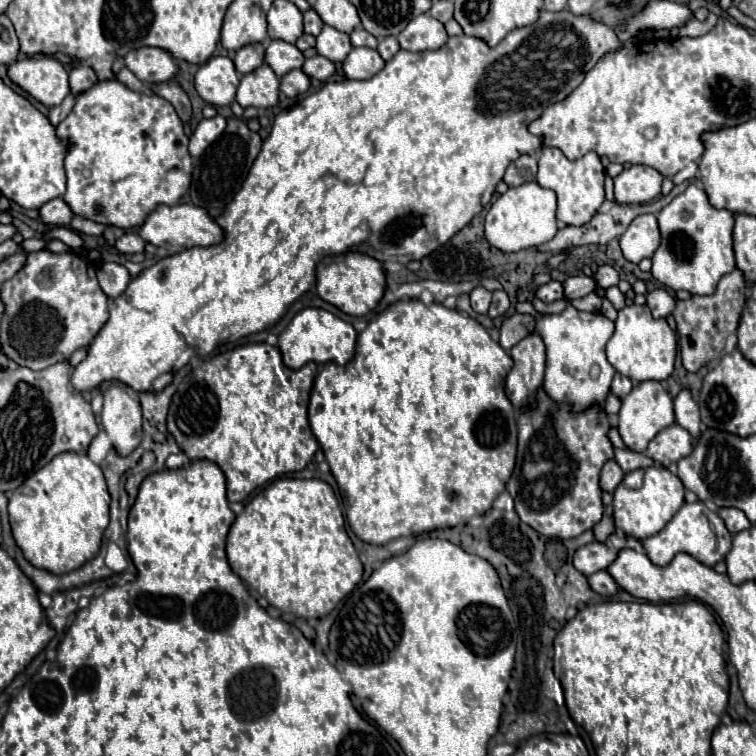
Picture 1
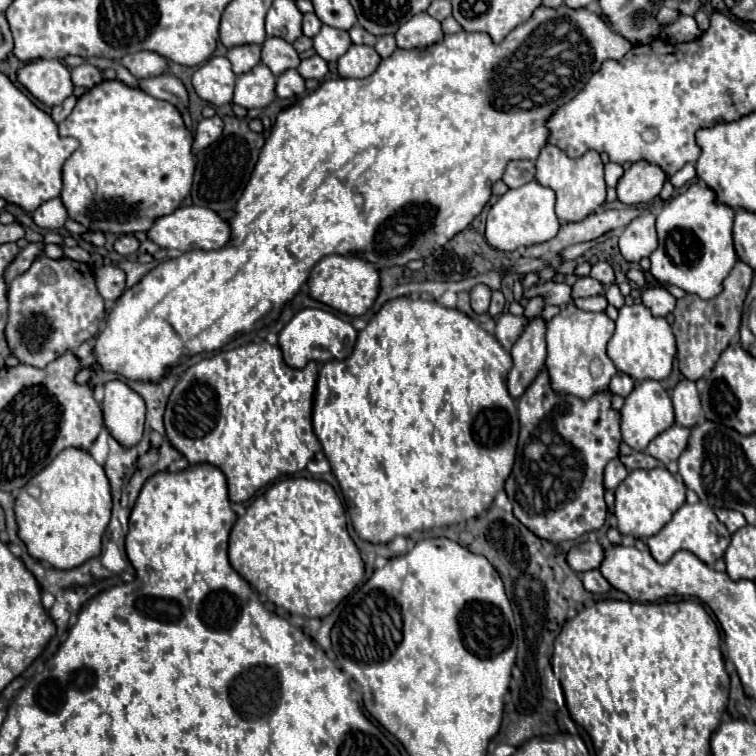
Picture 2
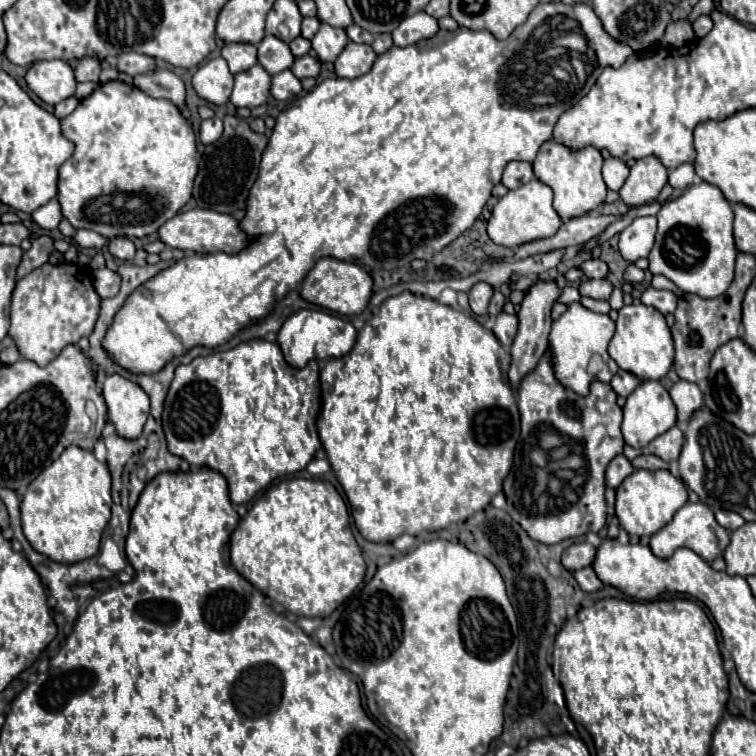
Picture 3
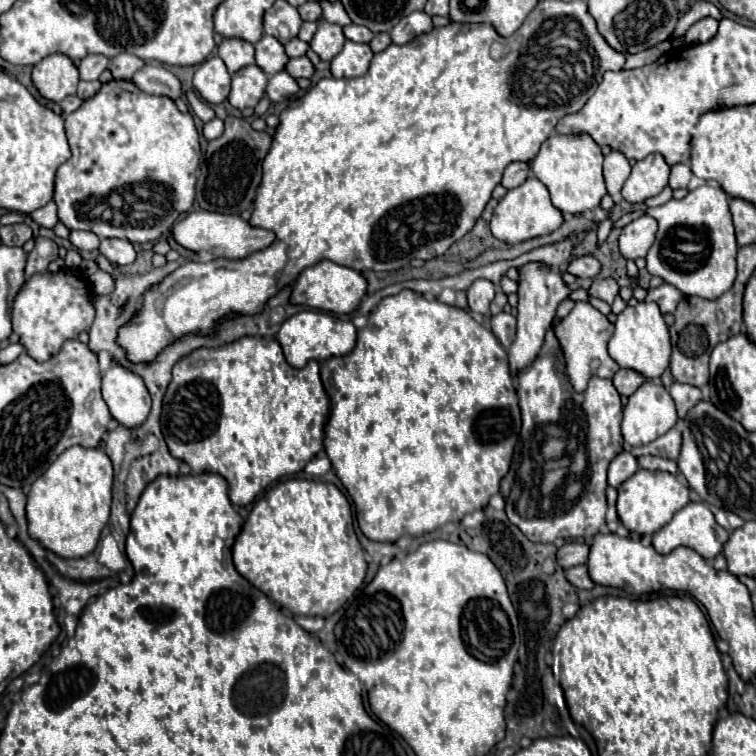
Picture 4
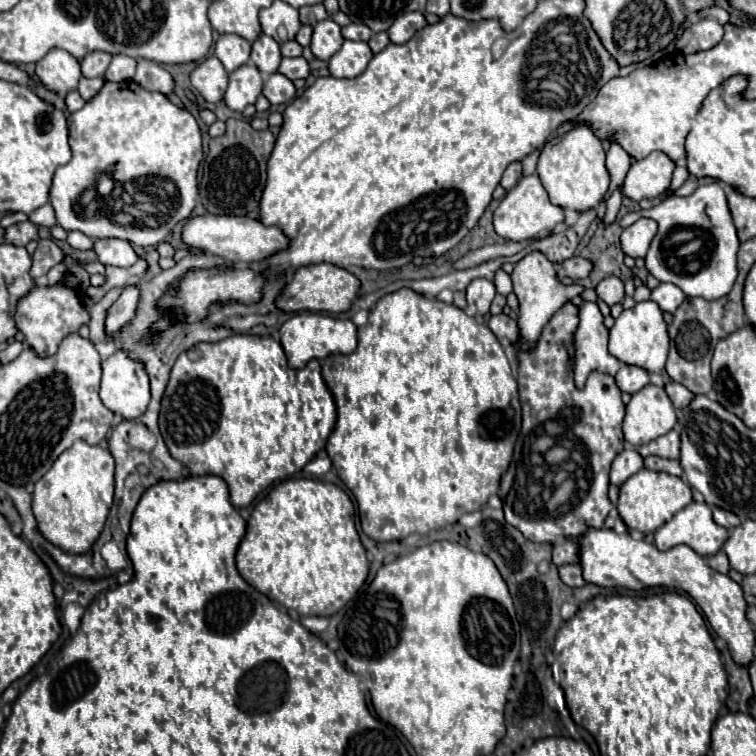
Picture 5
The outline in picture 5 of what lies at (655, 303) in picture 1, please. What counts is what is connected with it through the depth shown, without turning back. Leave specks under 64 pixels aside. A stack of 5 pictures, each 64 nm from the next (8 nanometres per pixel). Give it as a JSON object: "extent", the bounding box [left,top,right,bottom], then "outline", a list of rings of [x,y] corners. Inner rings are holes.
{"extent":[650,284,684,312],"outline":[[[660,284],[658,288],[652,290],[652,296],[650,296],[664,312],[676,312],[676,308],[684,302],[684,292],[674,286],[674,284]]]}

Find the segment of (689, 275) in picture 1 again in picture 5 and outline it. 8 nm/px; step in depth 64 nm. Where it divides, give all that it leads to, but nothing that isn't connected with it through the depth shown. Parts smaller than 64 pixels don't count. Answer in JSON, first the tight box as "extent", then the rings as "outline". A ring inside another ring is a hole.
{"extent":[618,184,740,300],"outline":[[[720,184],[698,186],[696,192],[686,198],[668,196],[650,210],[628,213],[618,224],[626,228],[641,217],[658,222],[658,234],[646,254],[646,268],[652,276],[660,282],[676,284],[686,296],[700,296],[706,300],[718,300],[732,290],[738,276],[736,252],[740,240]]]}

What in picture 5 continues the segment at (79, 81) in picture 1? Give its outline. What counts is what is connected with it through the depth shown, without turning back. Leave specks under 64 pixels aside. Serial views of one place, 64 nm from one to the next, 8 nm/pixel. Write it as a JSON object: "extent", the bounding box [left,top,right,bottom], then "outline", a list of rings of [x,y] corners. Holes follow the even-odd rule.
{"extent":[80,52,112,78],"outline":[[[90,52],[90,54],[86,54],[80,62],[82,76],[86,76],[86,78],[104,76],[110,60],[112,60],[112,54],[108,54],[108,52]]]}

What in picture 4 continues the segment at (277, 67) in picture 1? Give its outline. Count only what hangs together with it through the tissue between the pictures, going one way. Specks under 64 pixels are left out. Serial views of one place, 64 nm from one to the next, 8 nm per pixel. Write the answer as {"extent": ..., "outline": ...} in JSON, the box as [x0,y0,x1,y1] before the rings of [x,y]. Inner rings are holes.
{"extent":[256,36,288,74],"outline":[[[262,36],[256,44],[256,64],[266,72],[266,74],[276,74],[284,70],[288,56],[284,52],[284,46],[274,38],[274,36]]]}

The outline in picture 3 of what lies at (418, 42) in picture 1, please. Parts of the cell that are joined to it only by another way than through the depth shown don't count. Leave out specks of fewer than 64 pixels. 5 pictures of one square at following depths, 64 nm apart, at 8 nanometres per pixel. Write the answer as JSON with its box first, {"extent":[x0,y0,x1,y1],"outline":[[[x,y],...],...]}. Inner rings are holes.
{"extent":[392,12,438,46],"outline":[[[416,12],[414,16],[408,16],[400,22],[400,26],[392,32],[392,38],[396,46],[408,46],[422,38],[434,36],[436,30],[438,30],[436,18],[428,16],[426,12]]]}

